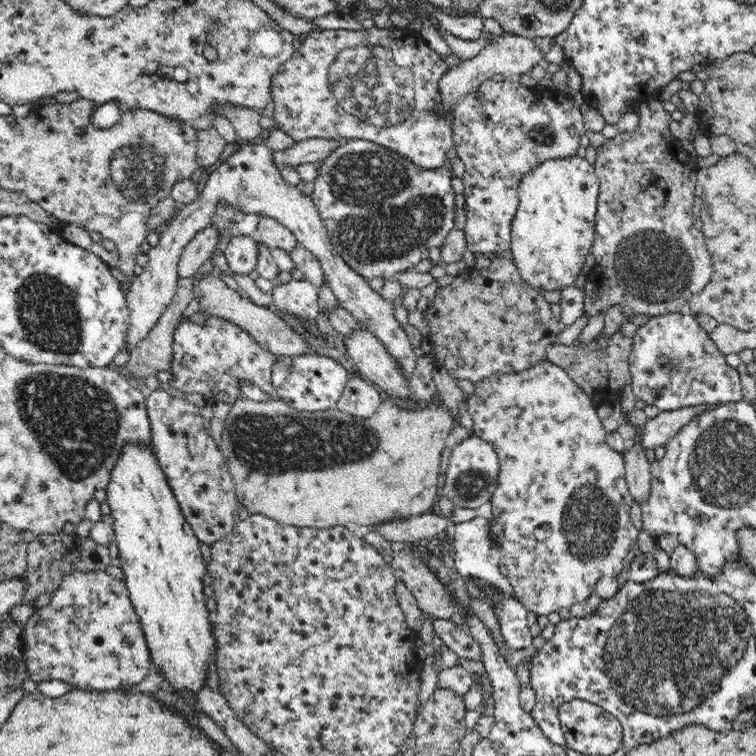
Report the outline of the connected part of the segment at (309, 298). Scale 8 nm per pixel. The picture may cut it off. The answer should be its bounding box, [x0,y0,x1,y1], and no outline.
[273,275,319,324]

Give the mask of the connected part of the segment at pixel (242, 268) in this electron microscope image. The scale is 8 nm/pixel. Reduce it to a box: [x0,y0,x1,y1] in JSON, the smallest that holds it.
[224,235,258,275]

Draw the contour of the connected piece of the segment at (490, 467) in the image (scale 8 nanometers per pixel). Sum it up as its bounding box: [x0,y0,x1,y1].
[443,434,500,508]

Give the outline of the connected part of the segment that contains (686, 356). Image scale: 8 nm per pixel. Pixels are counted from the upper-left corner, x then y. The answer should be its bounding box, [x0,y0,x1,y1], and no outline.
[628,312,744,412]

